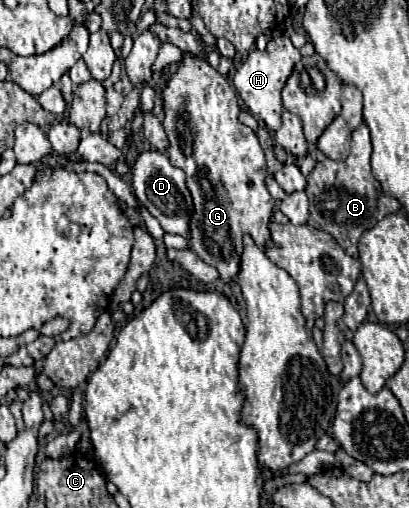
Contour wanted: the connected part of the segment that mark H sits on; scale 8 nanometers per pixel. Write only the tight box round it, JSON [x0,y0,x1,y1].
[233,32,301,130]

